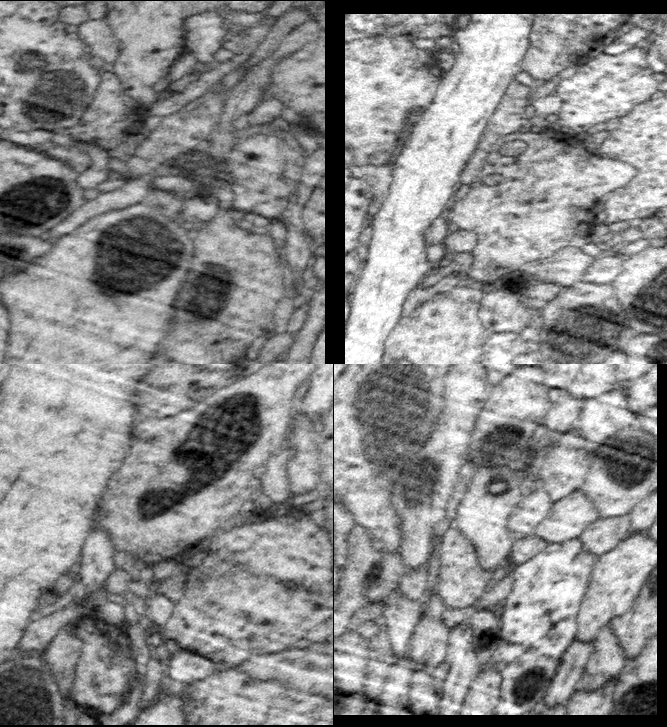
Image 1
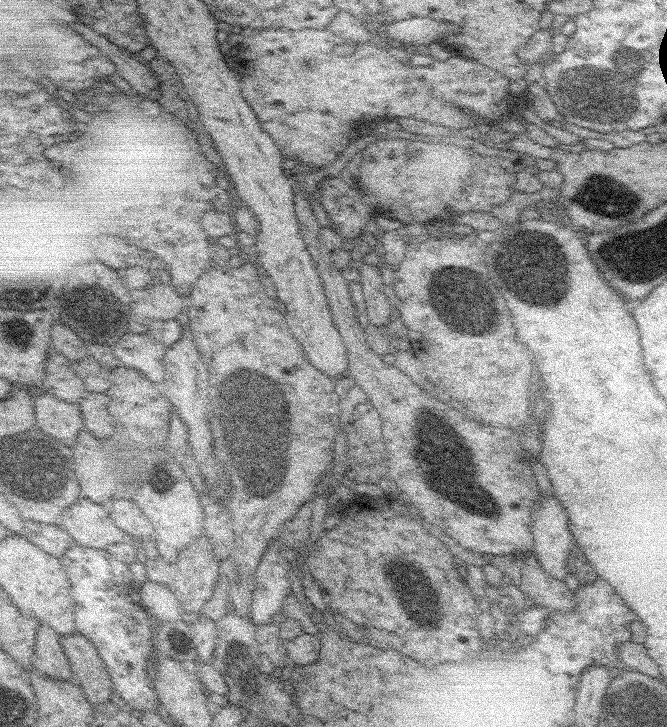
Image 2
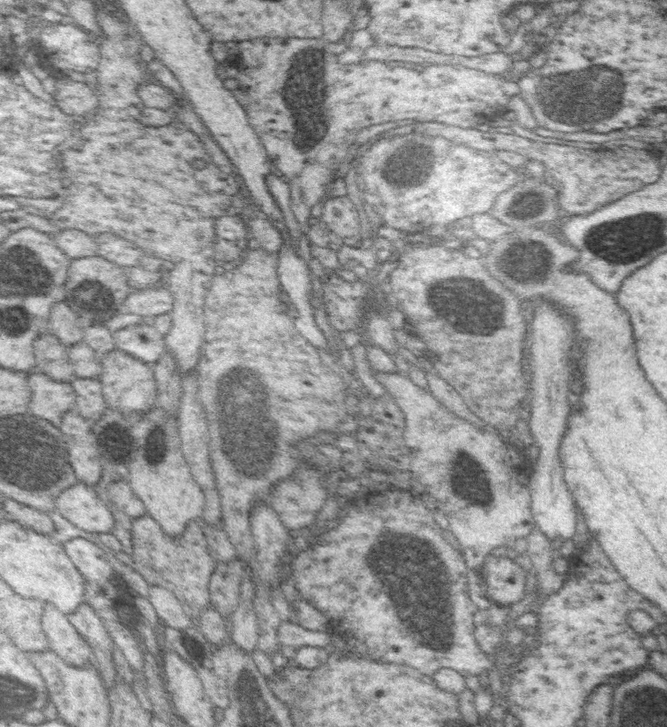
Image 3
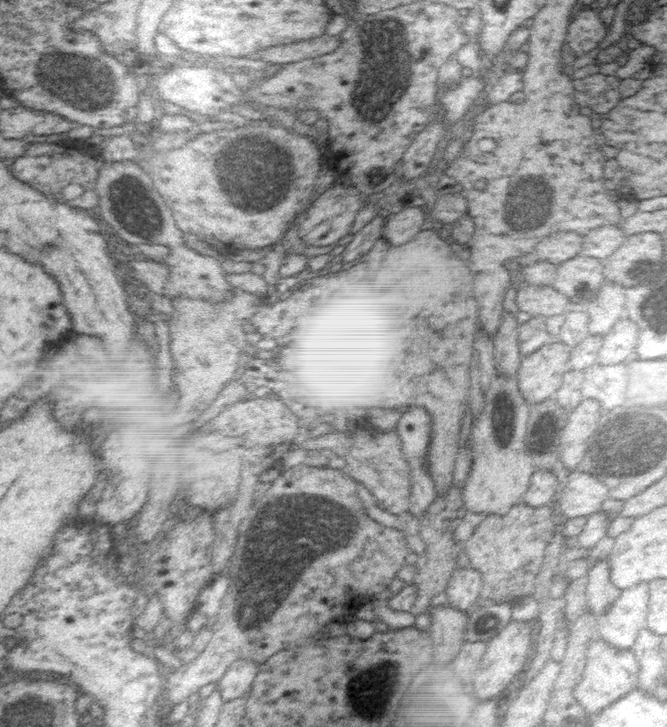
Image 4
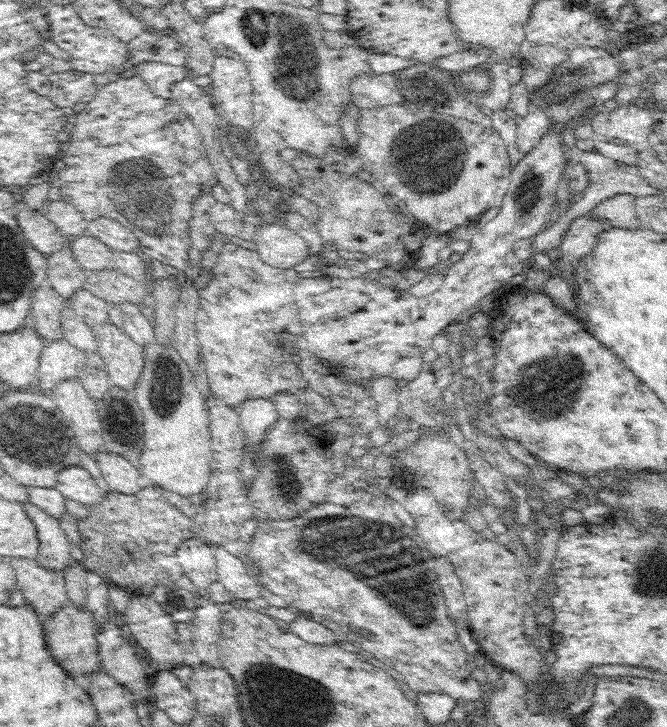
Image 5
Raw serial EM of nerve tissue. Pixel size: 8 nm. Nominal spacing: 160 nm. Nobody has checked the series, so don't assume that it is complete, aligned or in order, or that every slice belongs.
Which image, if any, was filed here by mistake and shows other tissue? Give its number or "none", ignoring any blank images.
none

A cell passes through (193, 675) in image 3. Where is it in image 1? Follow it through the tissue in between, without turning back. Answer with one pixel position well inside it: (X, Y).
(480, 701)

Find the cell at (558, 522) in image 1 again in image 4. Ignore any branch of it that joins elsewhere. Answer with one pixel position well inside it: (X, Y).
(581, 496)

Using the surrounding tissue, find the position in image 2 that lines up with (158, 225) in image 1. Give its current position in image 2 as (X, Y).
(508, 230)

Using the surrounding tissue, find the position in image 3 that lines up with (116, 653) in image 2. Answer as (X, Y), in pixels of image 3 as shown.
(132, 658)

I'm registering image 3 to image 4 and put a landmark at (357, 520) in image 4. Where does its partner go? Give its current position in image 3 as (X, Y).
(331, 530)

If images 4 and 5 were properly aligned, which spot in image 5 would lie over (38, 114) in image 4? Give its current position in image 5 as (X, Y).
(613, 116)

